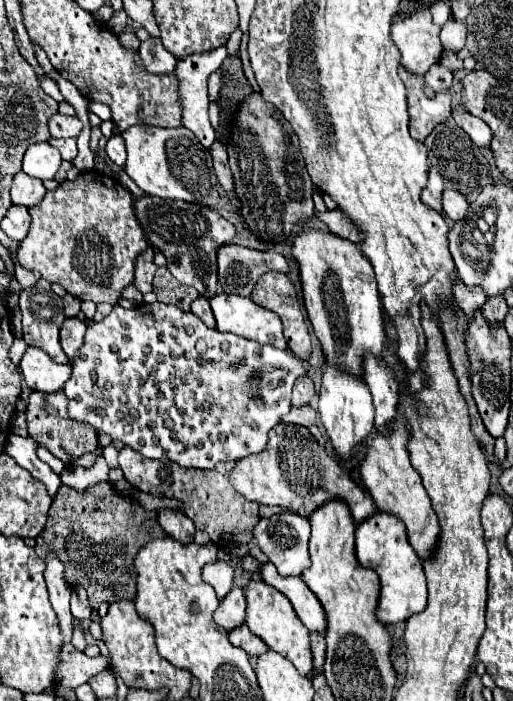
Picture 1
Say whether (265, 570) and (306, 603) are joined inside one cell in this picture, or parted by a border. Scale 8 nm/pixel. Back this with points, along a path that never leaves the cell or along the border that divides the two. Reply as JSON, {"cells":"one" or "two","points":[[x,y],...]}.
{"cells":"one","points":[[286,583]]}

